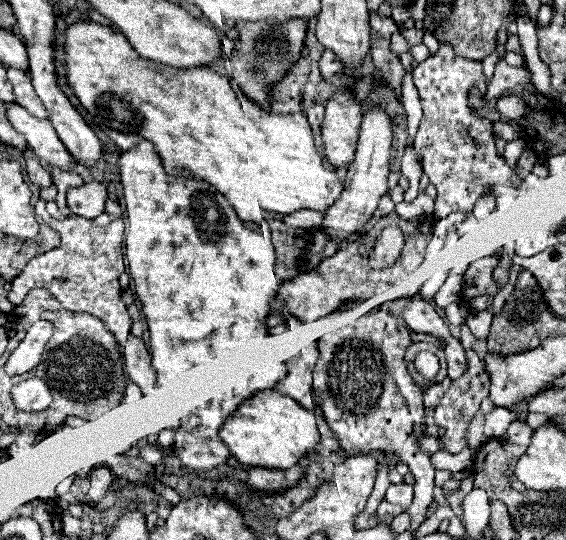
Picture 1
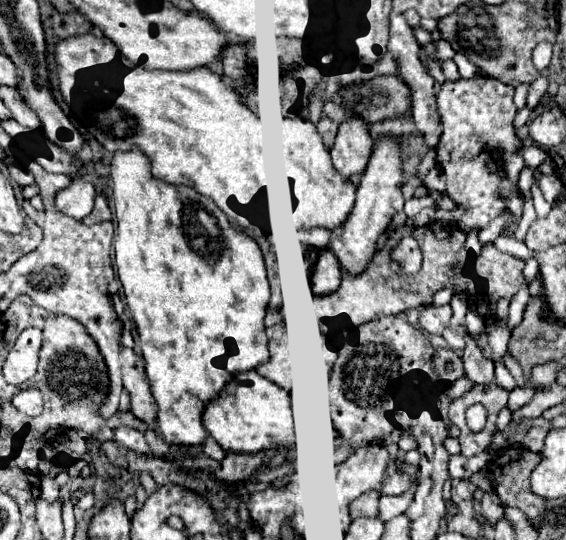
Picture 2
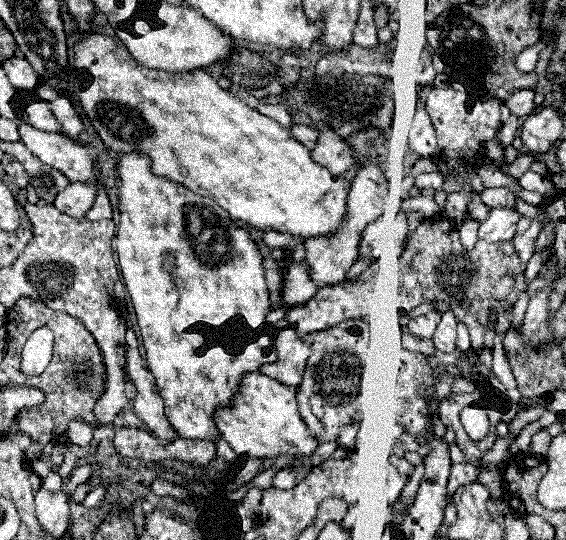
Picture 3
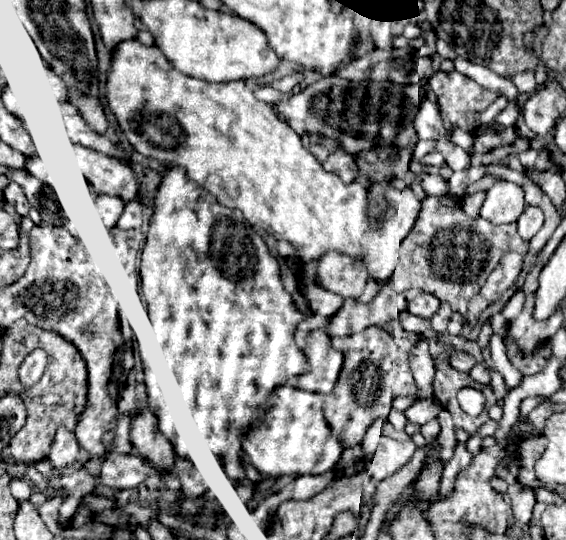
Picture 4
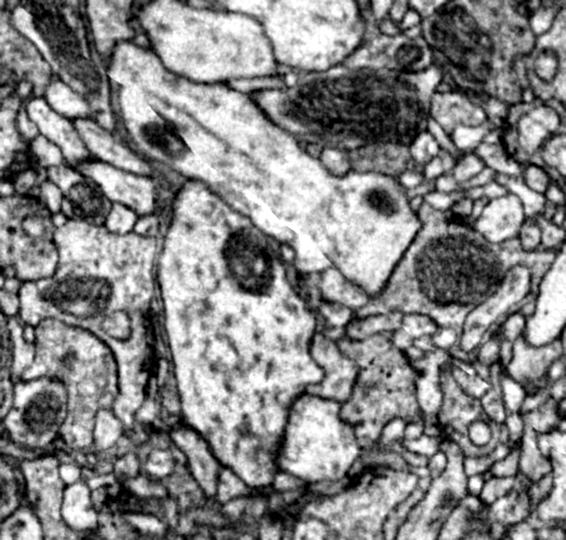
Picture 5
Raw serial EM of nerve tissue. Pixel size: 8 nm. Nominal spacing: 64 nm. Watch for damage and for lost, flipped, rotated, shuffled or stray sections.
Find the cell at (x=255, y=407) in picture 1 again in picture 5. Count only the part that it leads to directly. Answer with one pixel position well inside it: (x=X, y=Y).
(x=319, y=447)

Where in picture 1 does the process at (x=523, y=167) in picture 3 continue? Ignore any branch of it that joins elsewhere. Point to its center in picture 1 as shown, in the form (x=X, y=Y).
(x=509, y=132)

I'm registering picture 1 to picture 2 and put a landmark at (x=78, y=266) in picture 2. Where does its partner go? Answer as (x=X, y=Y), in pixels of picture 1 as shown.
(x=90, y=266)

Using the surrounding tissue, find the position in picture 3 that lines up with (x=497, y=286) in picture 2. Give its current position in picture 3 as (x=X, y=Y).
(x=486, y=290)

